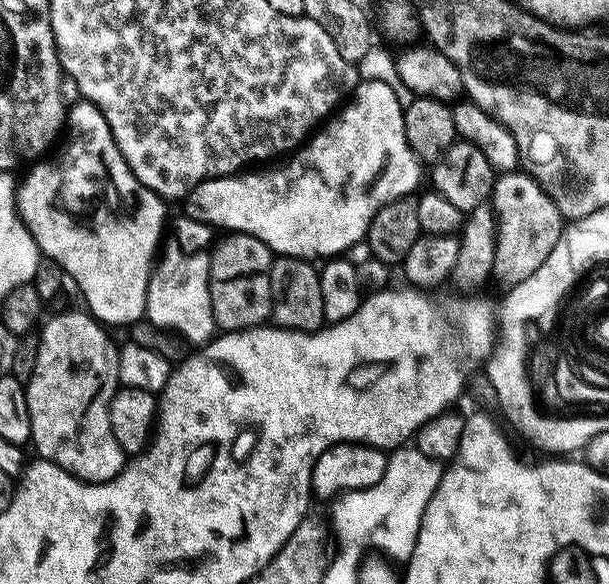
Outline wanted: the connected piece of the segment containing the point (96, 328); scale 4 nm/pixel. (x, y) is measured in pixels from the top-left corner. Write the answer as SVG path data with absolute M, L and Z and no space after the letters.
M80 310L56 314L39 327L40 343L36 346L32 375L26 378L24 392L30 408L30 446L40 453L37 455L43 461L52 462L73 478L90 483L109 482L120 475L126 465L124 450L118 440L114 440L114 432L110 428L110 404L116 391L121 389L118 372L120 352L117 343L112 343L111 336L107 334L109 331L91 314Z

